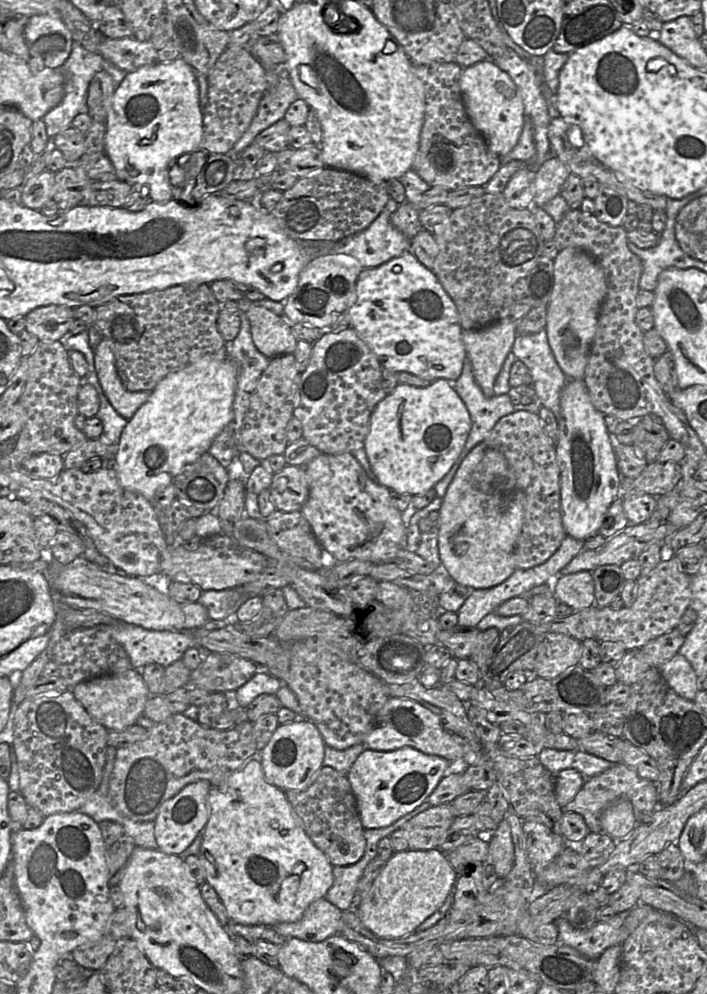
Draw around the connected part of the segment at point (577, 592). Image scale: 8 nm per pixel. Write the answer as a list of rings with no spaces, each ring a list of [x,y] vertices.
[[[591,572],[558,575],[552,582],[552,594],[558,602],[570,606],[574,611],[593,607],[595,597]]]

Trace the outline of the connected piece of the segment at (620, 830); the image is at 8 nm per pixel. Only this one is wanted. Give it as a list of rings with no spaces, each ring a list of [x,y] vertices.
[[[621,801],[609,805],[601,813],[600,823],[603,832],[618,841],[631,834],[637,825],[637,819],[631,803]]]

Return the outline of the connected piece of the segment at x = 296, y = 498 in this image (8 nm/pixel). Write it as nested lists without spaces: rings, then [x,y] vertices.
[[[286,465],[273,475],[269,490],[277,510],[301,511],[309,495],[309,478],[304,467]]]

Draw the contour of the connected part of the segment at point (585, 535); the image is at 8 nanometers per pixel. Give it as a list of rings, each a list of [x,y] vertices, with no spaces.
[[[582,379],[568,380],[561,393],[560,406],[556,455],[560,472],[562,524],[567,536],[585,541],[598,533],[611,503],[621,496],[619,471],[605,415],[591,403]]]

